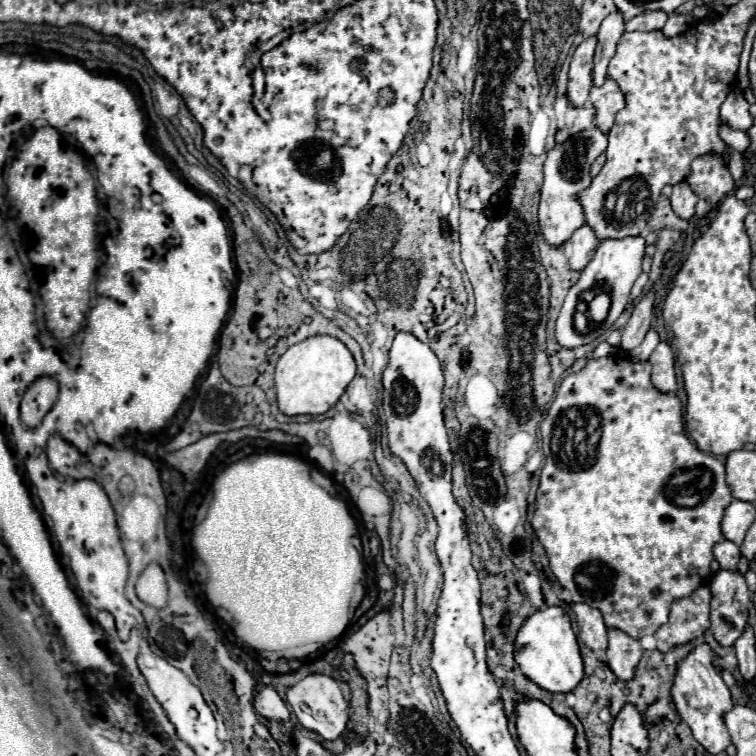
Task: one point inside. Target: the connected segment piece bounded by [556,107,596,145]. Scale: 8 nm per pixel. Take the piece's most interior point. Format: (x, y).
(576, 120)

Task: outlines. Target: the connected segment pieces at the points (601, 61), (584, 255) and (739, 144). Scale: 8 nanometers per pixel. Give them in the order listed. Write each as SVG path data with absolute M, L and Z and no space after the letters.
M614 11L612 15L608 15L604 19L604 23L600 25L600 31L596 35L598 51L594 53L594 71L592 71L594 87L600 87L600 83L604 83L604 79L608 77L608 63L610 63L612 55L616 53L616 43L622 33L624 33L622 15L620 15L620 11Z
M588 225L580 227L580 231L576 231L570 237L570 247L572 247L572 255L570 255L570 269L574 271L582 271L588 263L588 259L592 259L596 247L600 245L600 241L596 239L596 235L592 235L592 231L588 231Z
M721 124L719 128L719 136L727 145L740 153L744 152L750 145L750 138L746 131L734 130L724 124Z

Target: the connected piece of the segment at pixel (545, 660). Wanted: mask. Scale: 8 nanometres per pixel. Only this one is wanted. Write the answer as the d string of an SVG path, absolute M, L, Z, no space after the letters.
M560 607L538 609L522 623L514 639L514 659L526 679L550 693L568 693L584 677L580 645L572 631L568 613Z

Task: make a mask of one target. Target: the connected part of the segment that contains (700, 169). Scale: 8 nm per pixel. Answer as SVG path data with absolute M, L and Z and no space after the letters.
M714 153L696 157L690 165L690 175L686 177L692 191L698 195L696 215L704 217L714 203L718 203L732 187L734 179L728 171L728 163Z

